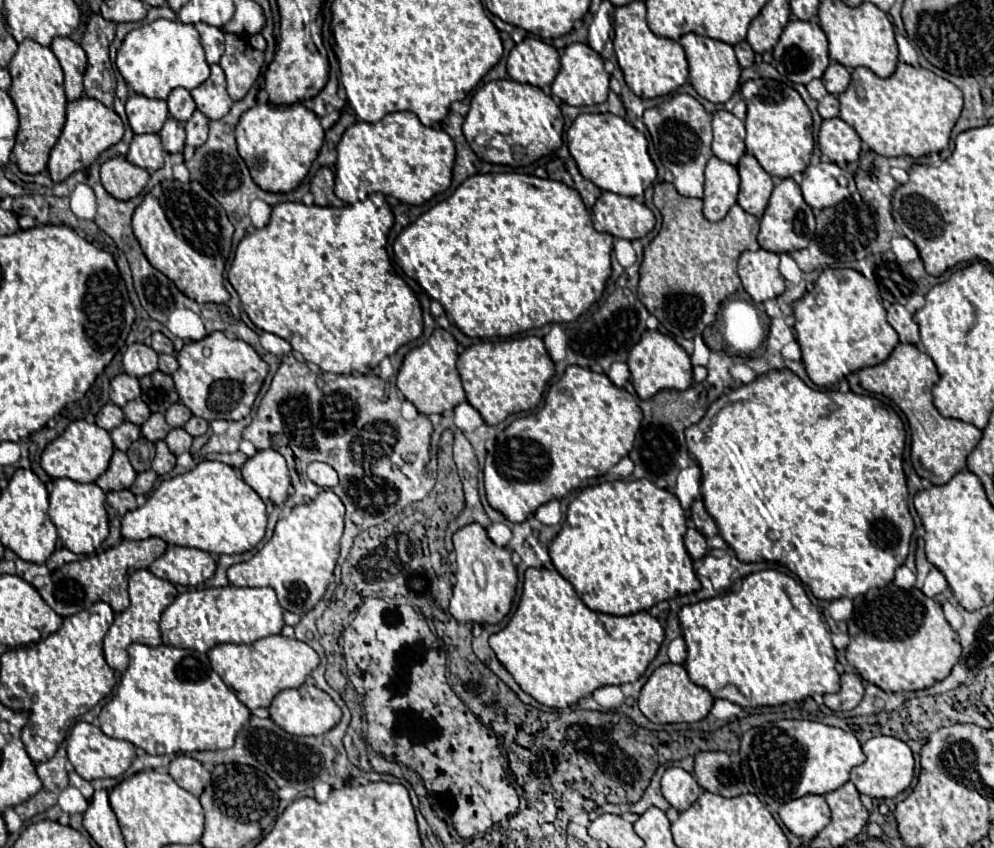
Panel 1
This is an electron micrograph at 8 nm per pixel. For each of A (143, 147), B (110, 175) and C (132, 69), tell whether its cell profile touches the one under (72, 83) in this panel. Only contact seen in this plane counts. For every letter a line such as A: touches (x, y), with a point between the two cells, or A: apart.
A: apart
B: apart
C: apart

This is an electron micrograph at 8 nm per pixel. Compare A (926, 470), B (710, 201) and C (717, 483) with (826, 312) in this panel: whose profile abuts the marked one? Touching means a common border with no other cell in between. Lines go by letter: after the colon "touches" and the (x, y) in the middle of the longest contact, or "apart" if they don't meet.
A: touches (879, 362)
B: apart
C: touches (825, 387)

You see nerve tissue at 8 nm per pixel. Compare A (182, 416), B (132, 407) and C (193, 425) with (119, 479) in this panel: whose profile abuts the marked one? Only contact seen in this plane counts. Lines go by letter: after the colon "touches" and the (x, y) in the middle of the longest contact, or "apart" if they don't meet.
A: apart
B: apart
C: apart

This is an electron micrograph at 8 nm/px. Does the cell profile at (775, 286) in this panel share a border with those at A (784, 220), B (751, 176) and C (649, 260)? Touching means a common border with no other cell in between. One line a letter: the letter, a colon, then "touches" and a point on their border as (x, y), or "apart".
A: touches (769, 250)
B: apart
C: touches (737, 261)

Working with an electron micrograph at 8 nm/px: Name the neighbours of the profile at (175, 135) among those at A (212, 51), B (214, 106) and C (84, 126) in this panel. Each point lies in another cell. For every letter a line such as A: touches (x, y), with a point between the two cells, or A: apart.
A: apart
B: apart
C: apart

